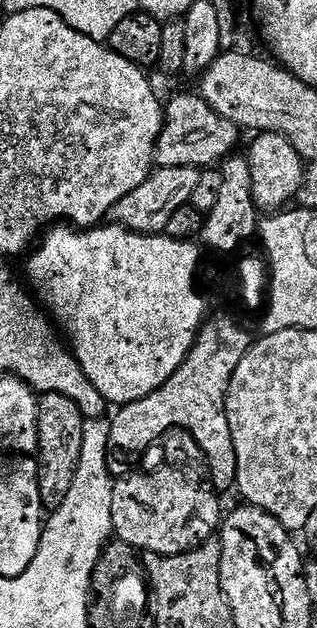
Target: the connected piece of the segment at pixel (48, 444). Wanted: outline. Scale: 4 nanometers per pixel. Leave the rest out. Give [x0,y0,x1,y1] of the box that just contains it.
[38,393,86,511]

